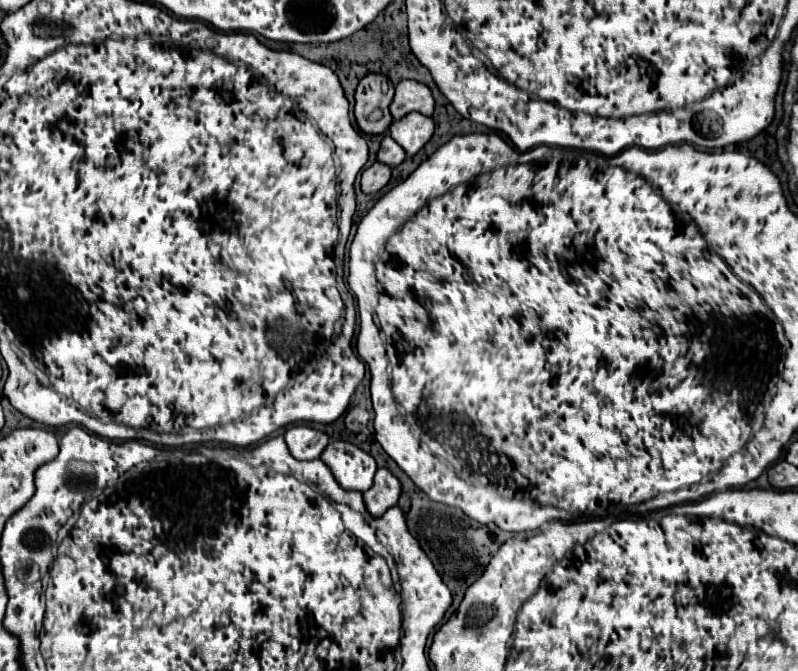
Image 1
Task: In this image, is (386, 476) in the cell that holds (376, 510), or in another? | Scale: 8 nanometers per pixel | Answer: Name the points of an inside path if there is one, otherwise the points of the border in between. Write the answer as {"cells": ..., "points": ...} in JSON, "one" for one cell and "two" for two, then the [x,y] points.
{"cells":"one","points":[[379,508],[381,478]]}

